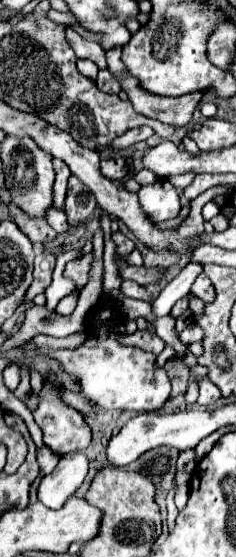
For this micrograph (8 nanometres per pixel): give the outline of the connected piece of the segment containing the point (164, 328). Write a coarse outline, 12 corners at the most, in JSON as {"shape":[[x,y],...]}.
{"shape":[[160,317],[154,321],[156,335],[176,351],[186,355],[186,347],[178,341],[176,319]]}

